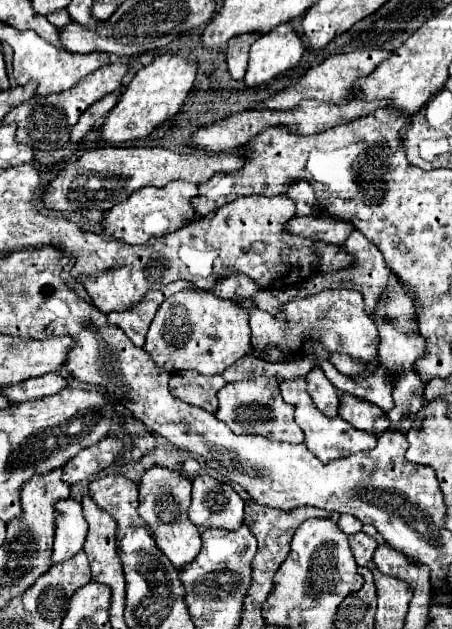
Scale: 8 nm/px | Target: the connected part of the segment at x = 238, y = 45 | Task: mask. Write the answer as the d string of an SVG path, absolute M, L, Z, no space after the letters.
M244 33L244 35L234 37L228 43L226 63L228 63L232 79L236 79L236 81L244 79L244 71L246 71L246 63L248 63L248 51L256 39L258 39L258 33Z

